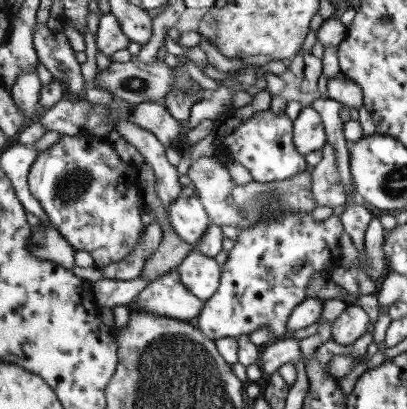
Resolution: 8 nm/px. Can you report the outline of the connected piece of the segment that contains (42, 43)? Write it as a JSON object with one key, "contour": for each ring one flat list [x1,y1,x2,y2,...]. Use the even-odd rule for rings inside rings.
{"contour":[[38,22,36,24,34,44,41,63,52,74,53,79,64,81,66,93,84,94,86,82,72,46,61,35,50,31,46,25]]}

